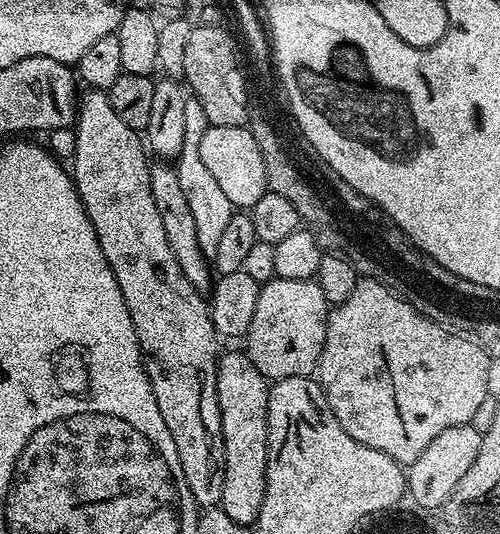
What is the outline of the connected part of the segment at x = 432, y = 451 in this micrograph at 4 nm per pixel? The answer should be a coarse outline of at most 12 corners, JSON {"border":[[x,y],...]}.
{"border":[[474,424],[440,431],[408,466],[409,500],[441,510],[478,454]]}

